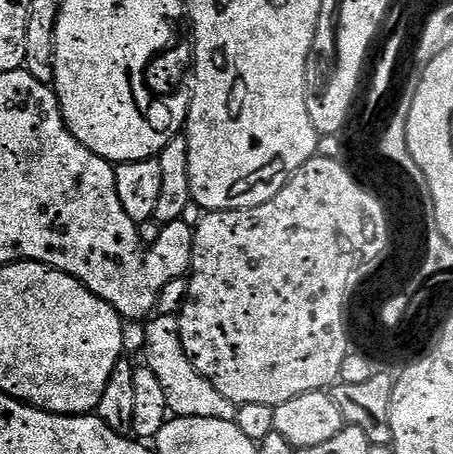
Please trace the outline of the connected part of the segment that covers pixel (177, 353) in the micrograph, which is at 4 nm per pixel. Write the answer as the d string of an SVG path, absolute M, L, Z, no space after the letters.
M156 314L147 321L147 324L148 329L144 332L144 356L148 359L145 360L146 366L154 370L158 382L162 384L169 413L173 417L205 416L219 420L235 420L237 405L232 404L230 398L222 398L222 394L214 390L212 383L194 370L190 358L186 358L186 350L182 350L180 341L179 319L175 315Z

